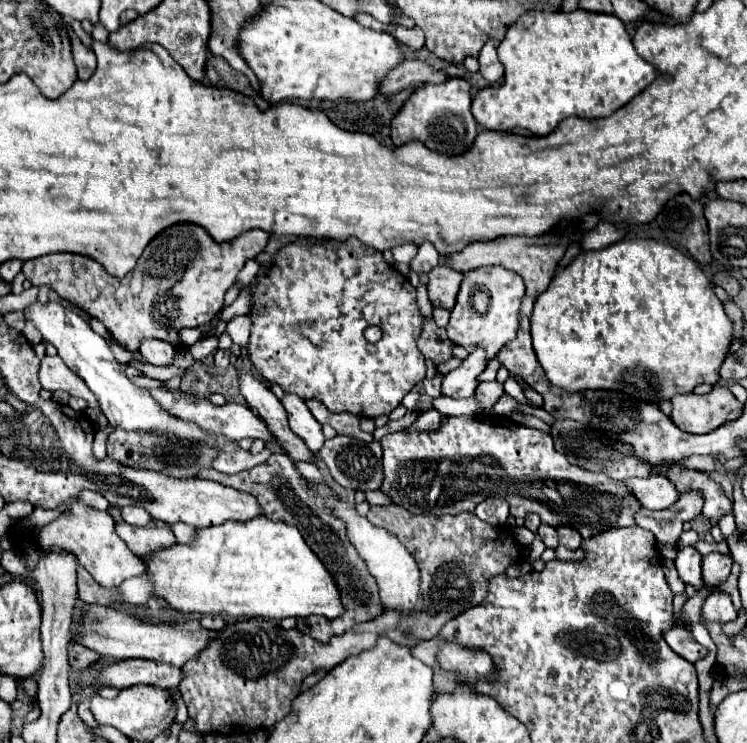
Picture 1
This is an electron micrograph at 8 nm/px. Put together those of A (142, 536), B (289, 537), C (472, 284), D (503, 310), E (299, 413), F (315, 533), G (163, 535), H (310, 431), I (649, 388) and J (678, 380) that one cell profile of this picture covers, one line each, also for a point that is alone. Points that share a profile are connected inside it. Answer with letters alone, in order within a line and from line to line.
A G
B
C D
E H
F
I J

